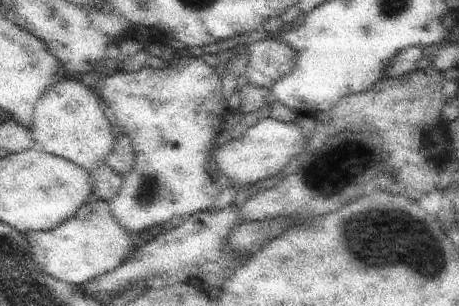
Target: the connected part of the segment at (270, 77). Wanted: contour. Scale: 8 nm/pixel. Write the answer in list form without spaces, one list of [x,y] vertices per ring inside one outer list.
[[[278,38],[261,39],[249,46],[246,45],[246,48],[250,51],[251,56],[246,72],[249,82],[269,89],[294,68],[297,59],[294,49]]]

